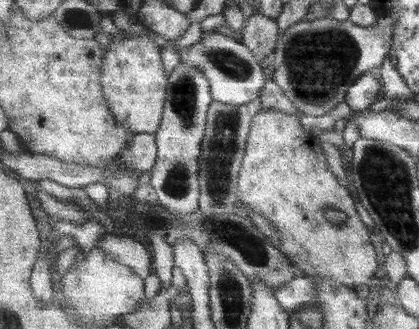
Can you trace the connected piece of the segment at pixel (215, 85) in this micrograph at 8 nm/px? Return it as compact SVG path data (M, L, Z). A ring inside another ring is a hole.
M215 32L206 37L201 36L199 42L183 47L180 53L181 63L189 63L204 72L211 83L215 101L238 107L249 104L261 96L261 90L266 82L265 70L259 66L259 60L252 50L241 41Z

